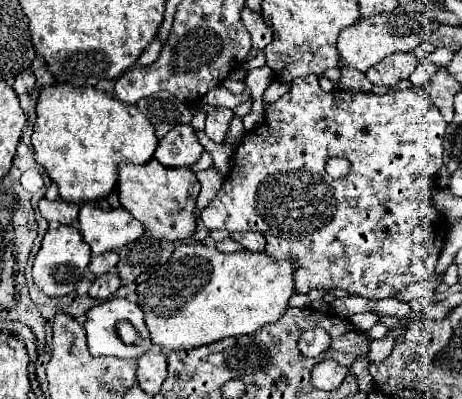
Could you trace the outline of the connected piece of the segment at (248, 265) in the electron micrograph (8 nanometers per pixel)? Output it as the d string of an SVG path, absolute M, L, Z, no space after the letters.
M180 245L166 265L136 287L138 305L144 311L152 343L168 355L170 351L210 345L224 337L250 335L262 325L278 321L288 307L290 295L294 293L292 269L294 267L288 261L274 261L266 253L220 253L216 247Z

